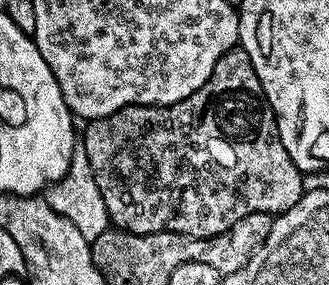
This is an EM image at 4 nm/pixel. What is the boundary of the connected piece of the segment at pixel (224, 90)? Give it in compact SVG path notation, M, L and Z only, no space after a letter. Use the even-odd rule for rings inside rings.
M242 46L230 48L213 66L213 74L189 98L172 104L129 104L127 107L117 110L108 116L102 116L90 121L87 128L81 132L81 147L89 158L89 166L93 166L93 178L97 180L97 190L101 190L101 198L105 198L105 210L107 219L116 229L141 234L153 234L154 232L176 232L193 238L205 238L206 236L220 236L227 232L241 218L245 218L254 212L270 212L278 214L288 212L296 202L303 197L305 191L305 176L299 167L289 158L289 150L281 142L281 134L277 130L277 122L273 110L263 93L261 82L257 78L257 70L253 70L253 62L249 62L249 54L245 54Z

